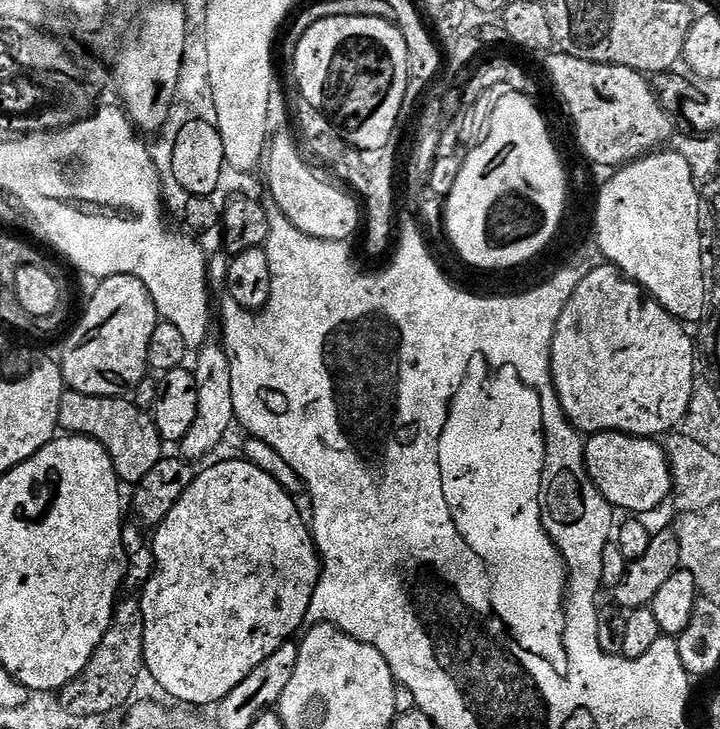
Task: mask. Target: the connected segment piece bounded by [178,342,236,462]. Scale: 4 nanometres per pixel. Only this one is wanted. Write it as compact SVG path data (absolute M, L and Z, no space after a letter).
M208 342L199 349L200 357L194 363L196 385L198 386L198 418L194 426L190 426L190 434L179 441L178 448L183 459L197 462L203 456L208 456L224 440L224 435L234 428L236 415L234 414L234 389L230 382L230 358L226 354L223 343Z

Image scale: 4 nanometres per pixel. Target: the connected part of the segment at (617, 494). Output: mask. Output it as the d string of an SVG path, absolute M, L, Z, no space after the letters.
M593 432L584 441L584 465L588 467L594 486L602 493L613 509L620 508L624 514L644 514L652 512L664 499L674 492L674 473L668 459L667 451L660 448L655 439L646 436L629 436L626 432Z

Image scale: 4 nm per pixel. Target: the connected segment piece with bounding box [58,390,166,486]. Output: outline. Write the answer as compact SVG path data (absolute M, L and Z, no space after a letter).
M65 390L62 394L62 402L58 402L58 425L65 433L85 436L101 444L108 451L108 457L114 466L116 475L125 485L139 484L142 478L146 478L146 474L150 474L150 470L154 470L154 466L158 466L158 462L166 452L165 441L161 440L158 434L155 420L147 411L140 409L135 402L123 396L91 396Z

